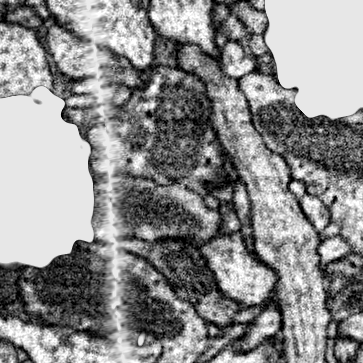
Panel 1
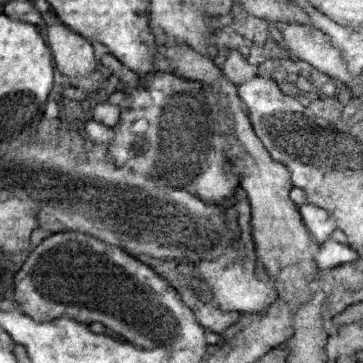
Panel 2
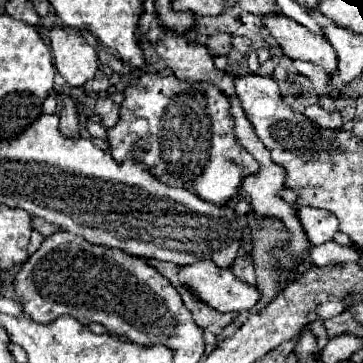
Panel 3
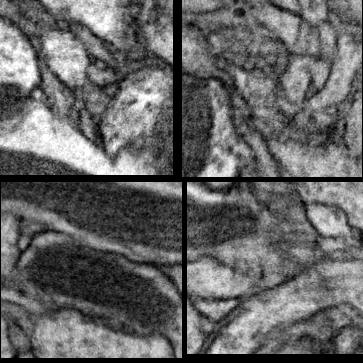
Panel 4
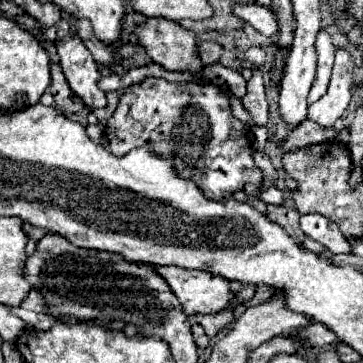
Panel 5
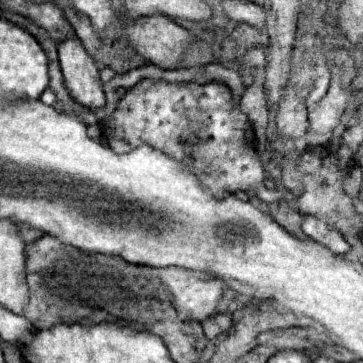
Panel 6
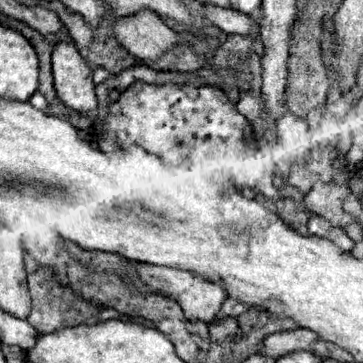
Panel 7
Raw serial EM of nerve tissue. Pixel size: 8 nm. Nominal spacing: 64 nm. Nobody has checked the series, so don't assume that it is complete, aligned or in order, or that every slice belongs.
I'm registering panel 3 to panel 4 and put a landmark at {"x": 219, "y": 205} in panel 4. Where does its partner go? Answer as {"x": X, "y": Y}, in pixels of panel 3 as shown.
{"x": 216, "y": 215}

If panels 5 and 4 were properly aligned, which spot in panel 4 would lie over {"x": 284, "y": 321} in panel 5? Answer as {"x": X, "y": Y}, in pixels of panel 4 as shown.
{"x": 294, "y": 306}

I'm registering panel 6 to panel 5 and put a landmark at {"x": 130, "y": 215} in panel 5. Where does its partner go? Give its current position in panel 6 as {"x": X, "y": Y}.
{"x": 130, "y": 215}

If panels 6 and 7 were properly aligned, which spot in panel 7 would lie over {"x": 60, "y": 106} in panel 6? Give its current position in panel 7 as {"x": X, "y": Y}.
{"x": 49, "y": 110}

